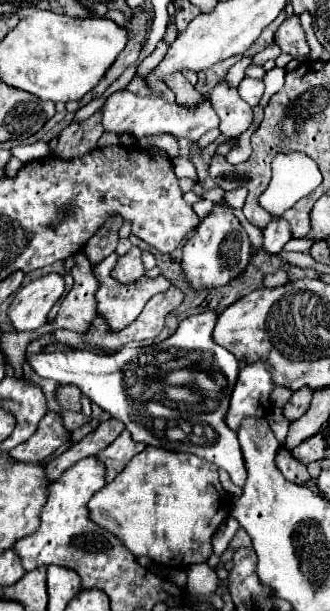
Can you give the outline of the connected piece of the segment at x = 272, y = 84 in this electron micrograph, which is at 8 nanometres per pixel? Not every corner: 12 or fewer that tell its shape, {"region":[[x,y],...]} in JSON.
{"region":[[272,68],[264,76],[266,92],[258,106],[284,86],[284,68]]}

